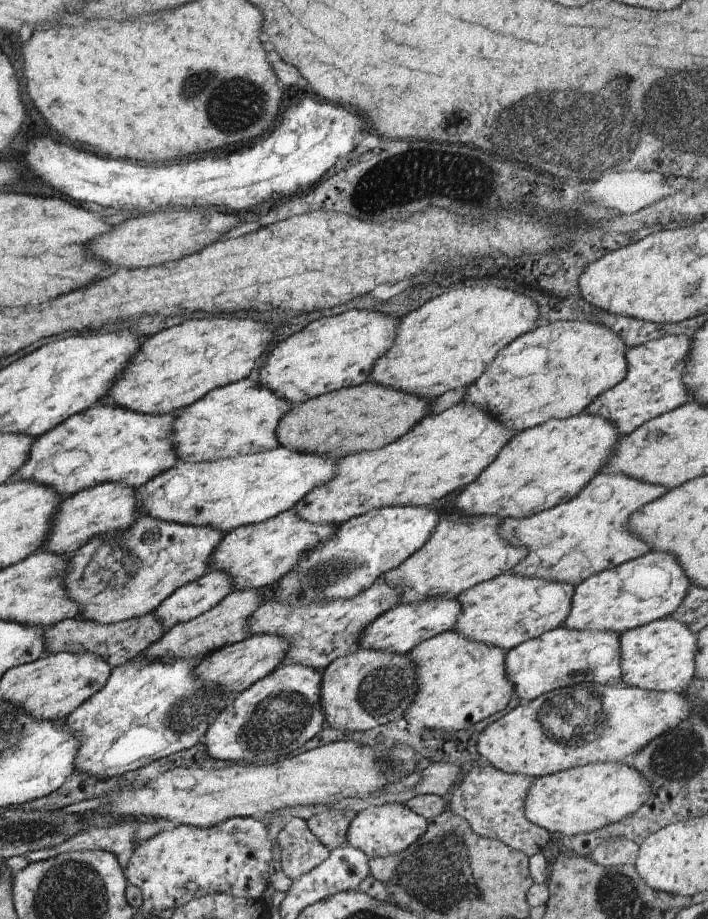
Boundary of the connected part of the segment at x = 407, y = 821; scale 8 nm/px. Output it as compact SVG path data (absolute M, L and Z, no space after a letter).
M375 801L364 809L357 810L346 832L346 844L362 850L369 859L388 857L405 850L426 831L426 820L415 814L403 802Z

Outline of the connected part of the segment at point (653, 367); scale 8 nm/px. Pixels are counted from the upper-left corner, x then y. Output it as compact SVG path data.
M671 335L631 347L625 353L627 368L623 380L598 394L581 413L603 417L614 424L618 433L626 435L645 421L691 400L690 393L681 382L684 360L689 350L687 338L685 335Z

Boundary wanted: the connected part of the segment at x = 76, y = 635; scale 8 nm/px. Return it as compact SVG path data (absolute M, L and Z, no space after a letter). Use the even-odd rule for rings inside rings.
M152 612L118 623L101 624L71 617L42 627L45 653L91 653L104 659L110 668L131 662L139 653L152 645L165 632Z

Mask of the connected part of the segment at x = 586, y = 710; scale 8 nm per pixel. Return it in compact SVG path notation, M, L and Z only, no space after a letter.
M579 683L543 693L532 701L520 702L498 720L493 720L480 733L476 749L481 762L506 773L540 777L571 767L594 762L621 762L641 750L648 742L666 730L677 726L691 712L687 694L675 691L645 690L639 687L607 686L601 683Z

